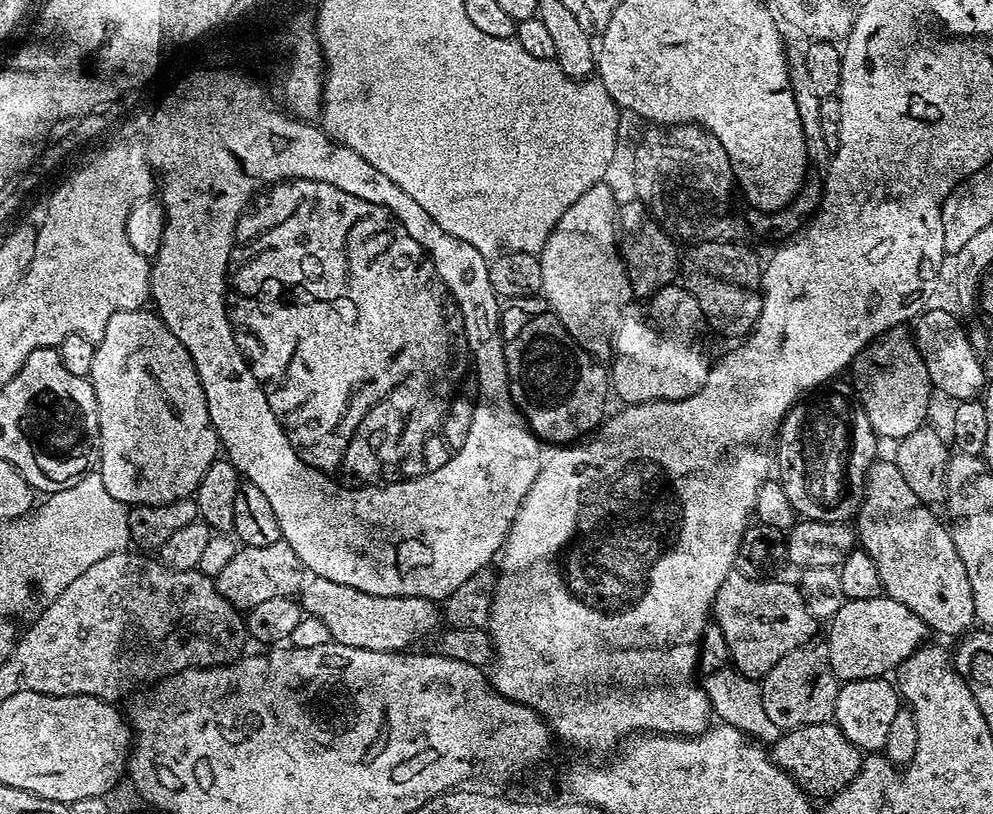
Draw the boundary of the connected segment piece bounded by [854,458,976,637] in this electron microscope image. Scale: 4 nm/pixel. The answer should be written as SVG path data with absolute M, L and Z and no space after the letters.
M877 459L864 482L864 501L854 517L854 527L859 547L874 558L878 566L878 578L882 578L883 595L902 602L904 606L918 614L933 633L959 637L969 631L975 623L973 590L967 577L966 566L954 546L949 527L935 517L935 511L925 507L915 497L914 490L906 483L906 478L891 459Z

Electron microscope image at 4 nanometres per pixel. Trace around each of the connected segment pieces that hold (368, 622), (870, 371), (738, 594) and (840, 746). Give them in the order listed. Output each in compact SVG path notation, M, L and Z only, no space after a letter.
M309 575L298 593L306 616L319 618L330 630L331 643L354 646L358 650L403 652L419 645L425 636L433 635L441 623L437 601L409 596L379 596L330 582L330 578Z
M907 327L891 328L867 344L852 361L851 372L856 398L866 410L866 418L870 418L877 437L899 442L914 434L914 430L925 427L934 389L913 333Z
M739 570L729 572L722 586L718 586L712 616L722 634L726 634L726 646L730 646L736 671L759 682L790 650L798 650L811 641L808 639L815 634L818 621L810 614L795 583L756 579L760 578Z
M835 722L811 724L801 728L789 728L771 745L770 755L776 765L810 798L830 798L852 781L862 763L859 748L842 734Z

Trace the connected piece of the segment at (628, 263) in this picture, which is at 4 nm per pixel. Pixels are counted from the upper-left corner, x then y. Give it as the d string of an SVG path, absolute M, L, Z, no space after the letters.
M632 198L629 204L621 203L618 208L618 243L620 256L630 278L630 286L637 297L653 296L658 290L669 287L677 279L682 260L676 256L677 241L669 236L665 228L649 214L639 199Z

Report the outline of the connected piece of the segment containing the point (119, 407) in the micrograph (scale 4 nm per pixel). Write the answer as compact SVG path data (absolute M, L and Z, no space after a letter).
M152 310L139 312L115 312L106 322L106 330L96 344L94 354L94 370L91 374L92 389L98 402L98 471L102 478L102 486L110 494L110 498L118 498L125 506L138 504L165 504L175 500L189 499L202 482L206 470L217 460L221 451L220 440L216 437L216 427L210 422L210 410L206 406L206 394L202 390L202 382L198 378L198 370L182 342L164 325L164 321Z

